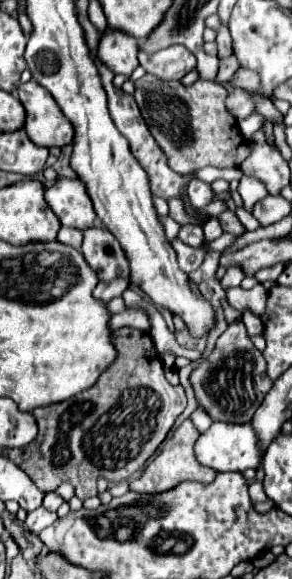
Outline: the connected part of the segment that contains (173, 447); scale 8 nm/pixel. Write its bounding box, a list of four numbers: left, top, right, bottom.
[130,419,216,493]

